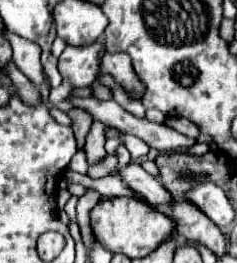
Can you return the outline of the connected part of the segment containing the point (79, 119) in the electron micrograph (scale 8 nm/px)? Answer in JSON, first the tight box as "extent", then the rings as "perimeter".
{"extent":[68,109,92,151],"perimeter":[[[82,109],[68,111],[68,117],[72,119],[72,131],[74,131],[78,149],[82,151],[84,149],[84,139],[86,139],[86,135],[90,131],[90,125],[92,125],[92,117],[88,113],[84,113]]]}

